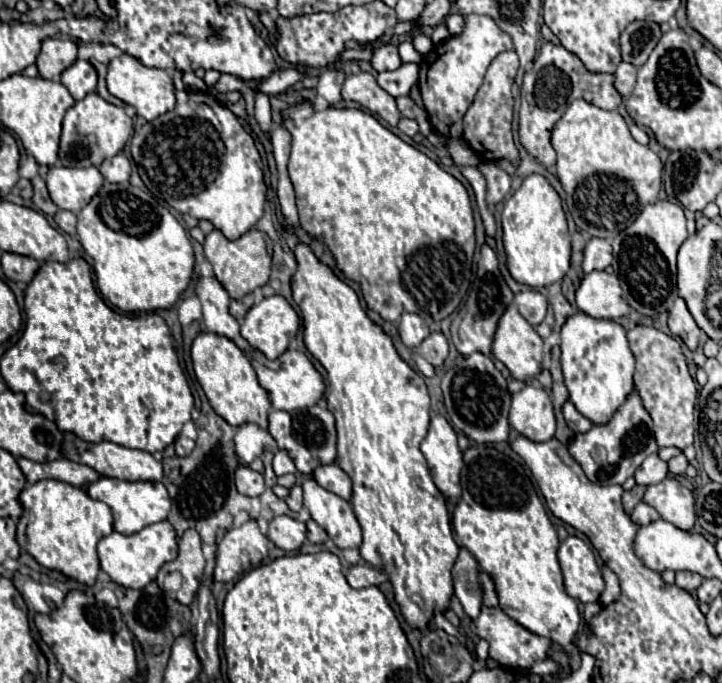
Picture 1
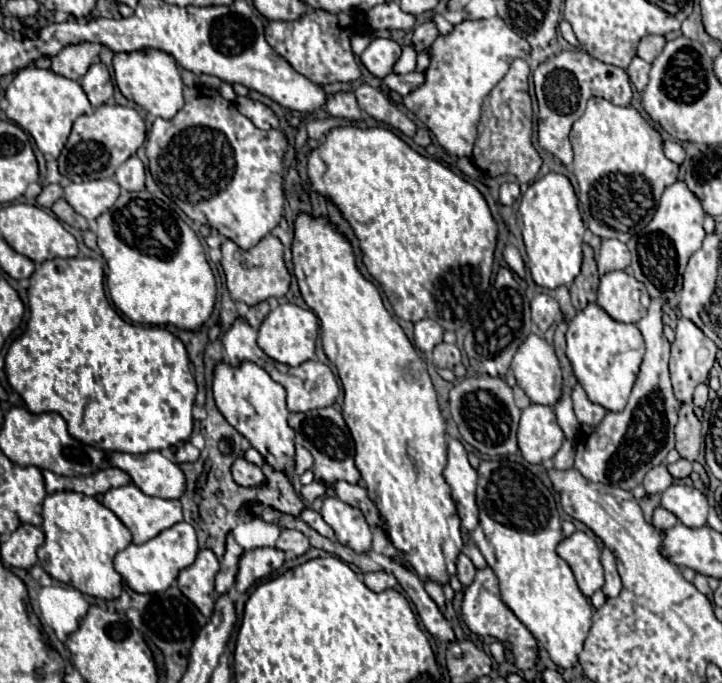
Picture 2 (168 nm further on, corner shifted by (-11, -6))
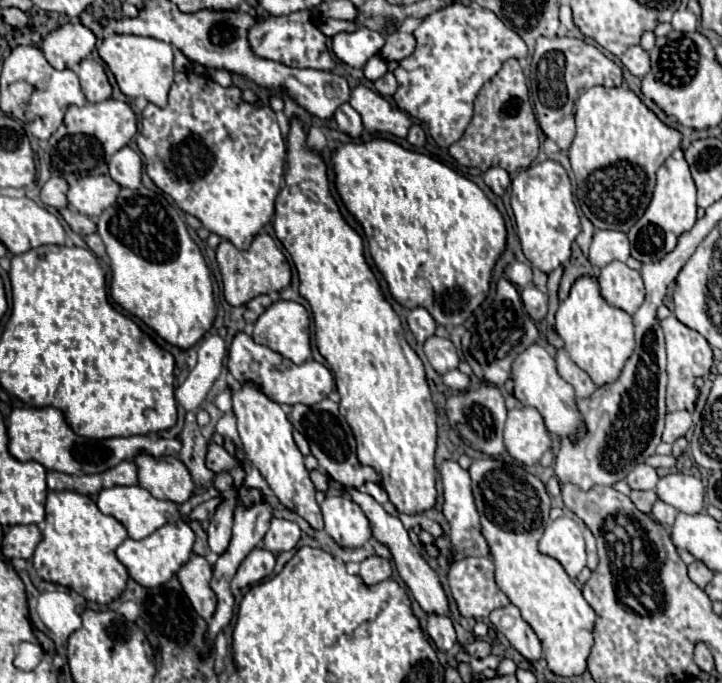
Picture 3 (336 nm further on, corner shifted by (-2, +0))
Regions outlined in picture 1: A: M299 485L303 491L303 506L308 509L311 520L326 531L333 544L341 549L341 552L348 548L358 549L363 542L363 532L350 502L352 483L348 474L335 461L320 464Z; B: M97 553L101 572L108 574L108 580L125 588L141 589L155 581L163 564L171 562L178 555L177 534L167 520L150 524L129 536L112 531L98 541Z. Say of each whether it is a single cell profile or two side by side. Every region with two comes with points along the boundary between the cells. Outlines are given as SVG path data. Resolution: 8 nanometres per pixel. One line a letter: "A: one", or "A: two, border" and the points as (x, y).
A: two, border (310, 475), (323, 487), (349, 501)
B: one

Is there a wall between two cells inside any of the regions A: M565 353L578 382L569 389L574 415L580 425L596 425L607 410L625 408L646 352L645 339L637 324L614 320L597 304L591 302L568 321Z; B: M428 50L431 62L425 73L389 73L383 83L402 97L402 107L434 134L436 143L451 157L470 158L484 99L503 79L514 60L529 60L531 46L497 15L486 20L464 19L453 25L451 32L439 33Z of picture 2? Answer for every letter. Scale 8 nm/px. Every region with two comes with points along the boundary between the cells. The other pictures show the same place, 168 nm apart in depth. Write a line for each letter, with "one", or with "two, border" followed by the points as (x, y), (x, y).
A: two, border (578, 380), (586, 394), (606, 410)
B: two, border (424, 73), (423, 81), (402, 97)

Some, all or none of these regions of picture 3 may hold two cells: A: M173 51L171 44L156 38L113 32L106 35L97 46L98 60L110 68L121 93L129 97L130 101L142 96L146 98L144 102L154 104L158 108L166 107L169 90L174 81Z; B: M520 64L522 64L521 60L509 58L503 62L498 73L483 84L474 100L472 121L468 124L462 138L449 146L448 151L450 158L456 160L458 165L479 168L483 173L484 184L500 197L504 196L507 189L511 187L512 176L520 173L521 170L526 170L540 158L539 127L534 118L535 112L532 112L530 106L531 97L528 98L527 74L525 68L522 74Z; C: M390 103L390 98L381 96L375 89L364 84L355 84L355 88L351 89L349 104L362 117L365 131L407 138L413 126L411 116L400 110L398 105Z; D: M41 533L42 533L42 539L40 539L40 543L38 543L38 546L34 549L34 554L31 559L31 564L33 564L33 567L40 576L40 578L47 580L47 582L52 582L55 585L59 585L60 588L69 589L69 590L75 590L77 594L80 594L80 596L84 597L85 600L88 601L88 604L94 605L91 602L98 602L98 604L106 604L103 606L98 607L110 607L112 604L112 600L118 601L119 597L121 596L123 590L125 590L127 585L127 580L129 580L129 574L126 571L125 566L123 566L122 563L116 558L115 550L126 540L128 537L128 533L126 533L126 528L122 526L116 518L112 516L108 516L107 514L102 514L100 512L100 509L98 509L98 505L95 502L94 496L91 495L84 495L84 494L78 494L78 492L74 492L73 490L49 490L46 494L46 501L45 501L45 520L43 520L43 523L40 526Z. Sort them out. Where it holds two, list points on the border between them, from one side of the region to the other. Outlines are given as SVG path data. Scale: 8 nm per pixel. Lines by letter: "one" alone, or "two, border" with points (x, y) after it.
A: one
B: two, border (483, 173), (489, 167), (496, 166), (502, 167), (511, 176)
C: one
D: one

